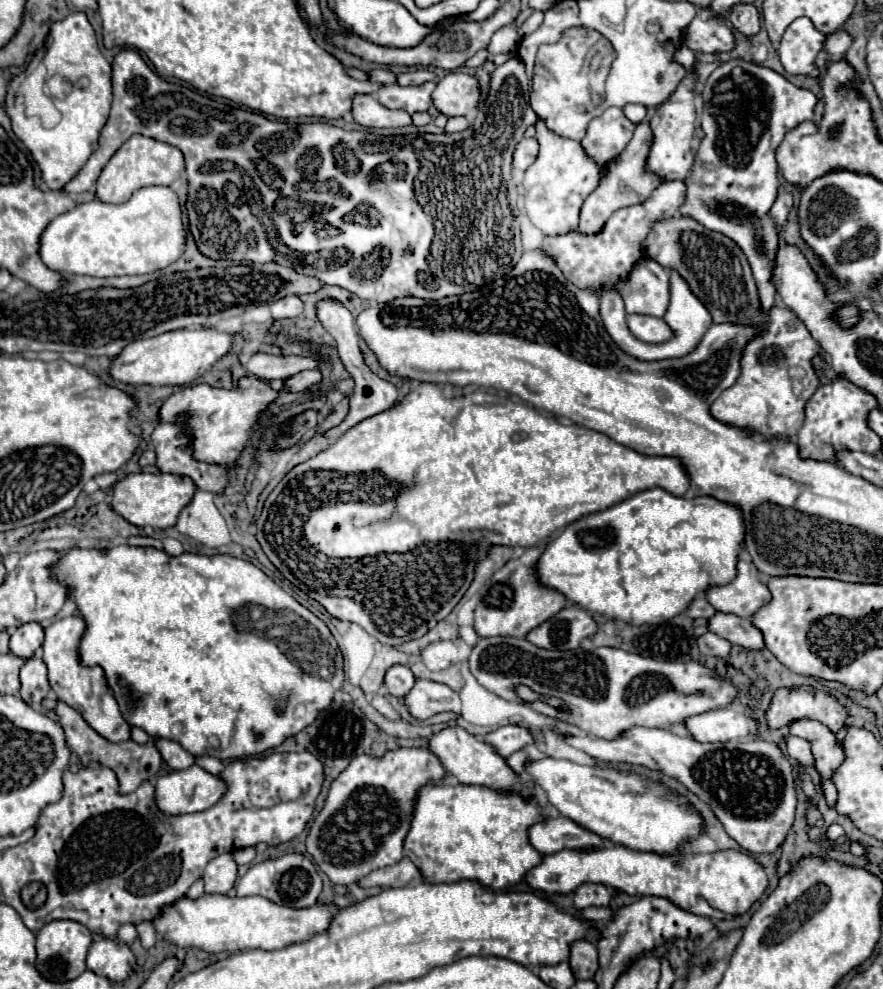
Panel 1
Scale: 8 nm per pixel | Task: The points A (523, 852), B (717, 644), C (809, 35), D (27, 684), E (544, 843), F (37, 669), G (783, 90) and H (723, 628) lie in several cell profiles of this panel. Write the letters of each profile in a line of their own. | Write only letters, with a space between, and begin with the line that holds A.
A
B
C
D F
E
G
H

